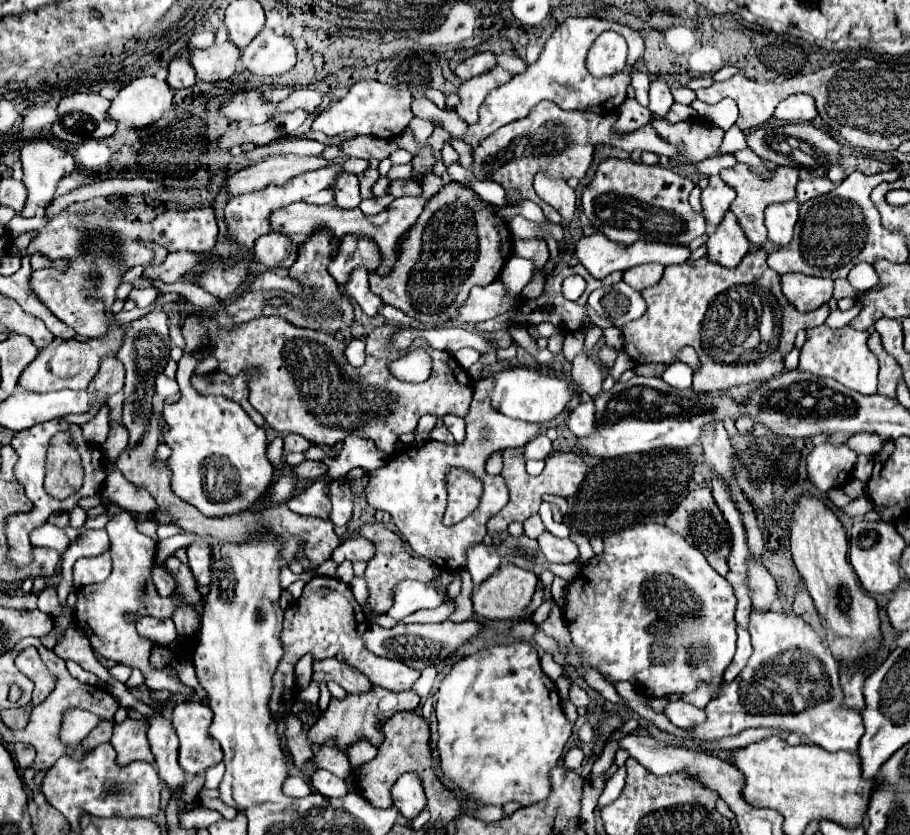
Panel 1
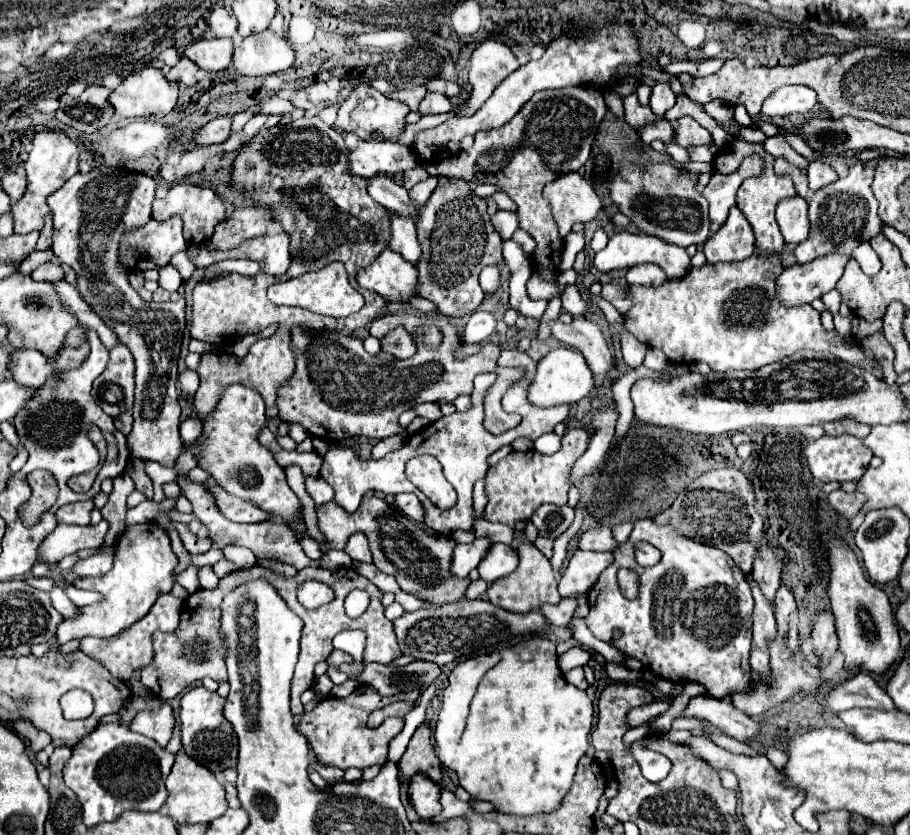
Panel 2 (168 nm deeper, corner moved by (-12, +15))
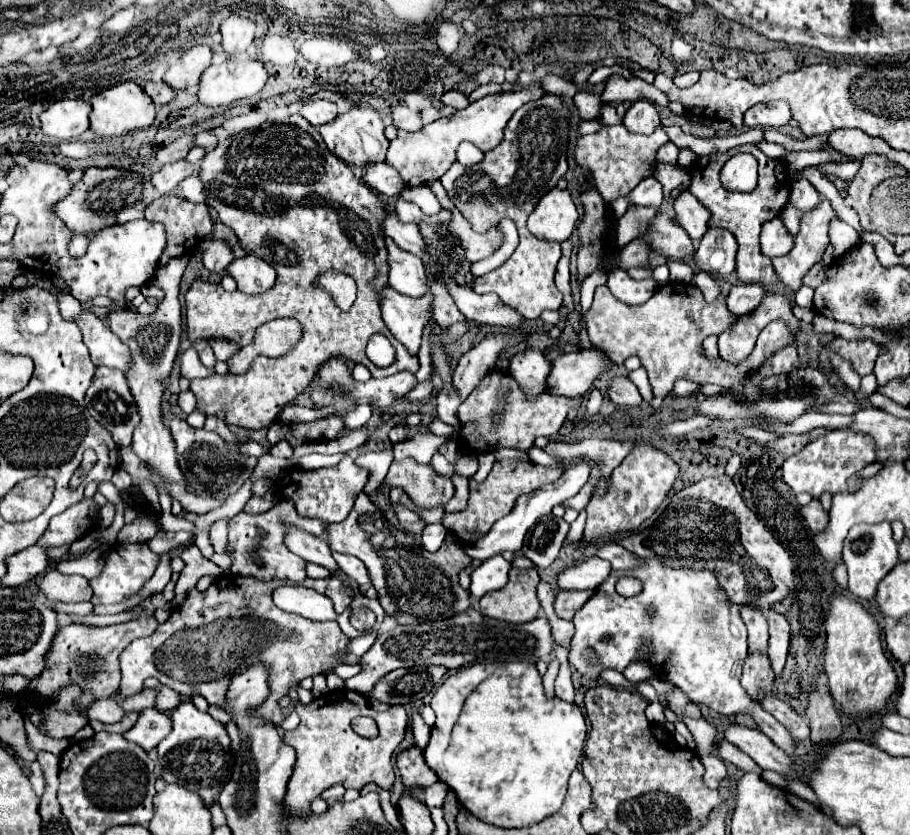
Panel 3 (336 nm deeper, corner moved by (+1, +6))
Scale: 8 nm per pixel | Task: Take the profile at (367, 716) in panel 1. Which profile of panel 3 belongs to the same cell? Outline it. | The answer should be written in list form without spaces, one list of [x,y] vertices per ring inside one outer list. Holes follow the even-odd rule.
[[[341,689],[313,699],[307,705],[297,703],[295,711],[301,717],[301,723],[297,729],[285,731],[283,737],[283,741],[297,753],[283,805],[287,817],[311,815],[311,803],[333,785],[343,785],[345,789],[357,791],[361,791],[361,787],[365,787],[367,783],[375,783],[387,791],[393,787],[395,771],[391,765],[391,757],[403,741],[407,729],[407,713],[403,707],[391,707],[389,711],[379,713],[371,709],[361,693]],[[359,715],[367,715],[377,721],[379,735],[375,739],[365,739],[351,729],[351,719]]]

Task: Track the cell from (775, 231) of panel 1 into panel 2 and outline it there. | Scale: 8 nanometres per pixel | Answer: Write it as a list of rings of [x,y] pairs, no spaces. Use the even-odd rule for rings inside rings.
[[[800,196],[784,198],[776,206],[776,222],[788,244],[800,244],[808,236],[808,204]]]

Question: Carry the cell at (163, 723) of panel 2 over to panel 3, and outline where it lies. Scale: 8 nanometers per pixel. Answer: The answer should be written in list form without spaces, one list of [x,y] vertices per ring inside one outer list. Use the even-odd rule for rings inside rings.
[[[145,709],[137,723],[123,735],[127,741],[137,743],[145,751],[151,751],[163,741],[173,729],[173,721],[169,713],[161,713],[157,709]]]

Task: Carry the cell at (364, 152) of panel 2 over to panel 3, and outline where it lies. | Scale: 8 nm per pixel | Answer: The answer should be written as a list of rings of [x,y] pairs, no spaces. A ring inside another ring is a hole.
[[[377,163],[377,165],[369,165],[369,169],[363,171],[363,181],[375,189],[377,193],[383,193],[387,197],[399,195],[405,187],[405,183],[401,181],[401,175],[387,163]]]

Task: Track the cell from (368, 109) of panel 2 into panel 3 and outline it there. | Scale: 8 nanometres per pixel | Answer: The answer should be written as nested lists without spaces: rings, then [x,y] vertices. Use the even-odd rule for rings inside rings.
[[[353,107],[349,113],[339,115],[335,121],[321,125],[319,133],[327,143],[327,149],[335,157],[343,159],[345,163],[353,163],[359,171],[363,171],[369,163],[385,161],[389,141],[385,139],[383,129],[385,129],[385,123],[381,121],[377,111],[373,111],[371,107]]]

